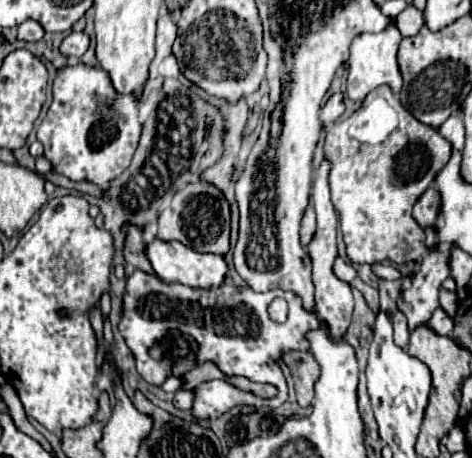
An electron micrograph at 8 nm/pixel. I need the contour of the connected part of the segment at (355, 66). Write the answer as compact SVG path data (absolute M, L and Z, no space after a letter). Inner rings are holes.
M389 23L385 31L381 33L361 33L351 43L351 55L349 55L349 75L347 75L347 95L351 101L363 101L369 91L373 91L379 85L389 85L393 93L399 93L403 87L403 79L397 65L397 49L401 43L401 33L395 27L395 23Z

